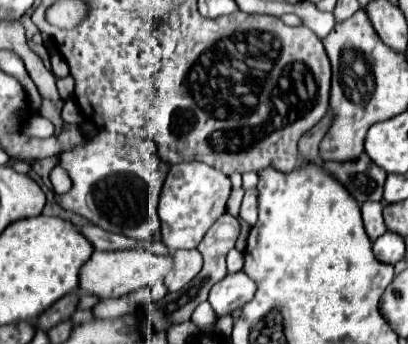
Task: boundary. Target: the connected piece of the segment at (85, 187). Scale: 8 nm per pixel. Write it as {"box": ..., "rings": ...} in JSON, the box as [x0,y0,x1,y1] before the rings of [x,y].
{"box":[57,131,169,241],"rings":[[[99,131],[93,139],[63,151],[59,155],[59,165],[71,177],[73,187],[57,199],[63,209],[83,215],[105,231],[153,241],[159,239],[157,199],[169,165],[157,159],[157,149],[151,141],[127,141],[127,145],[123,145],[123,139],[125,137]]]}

